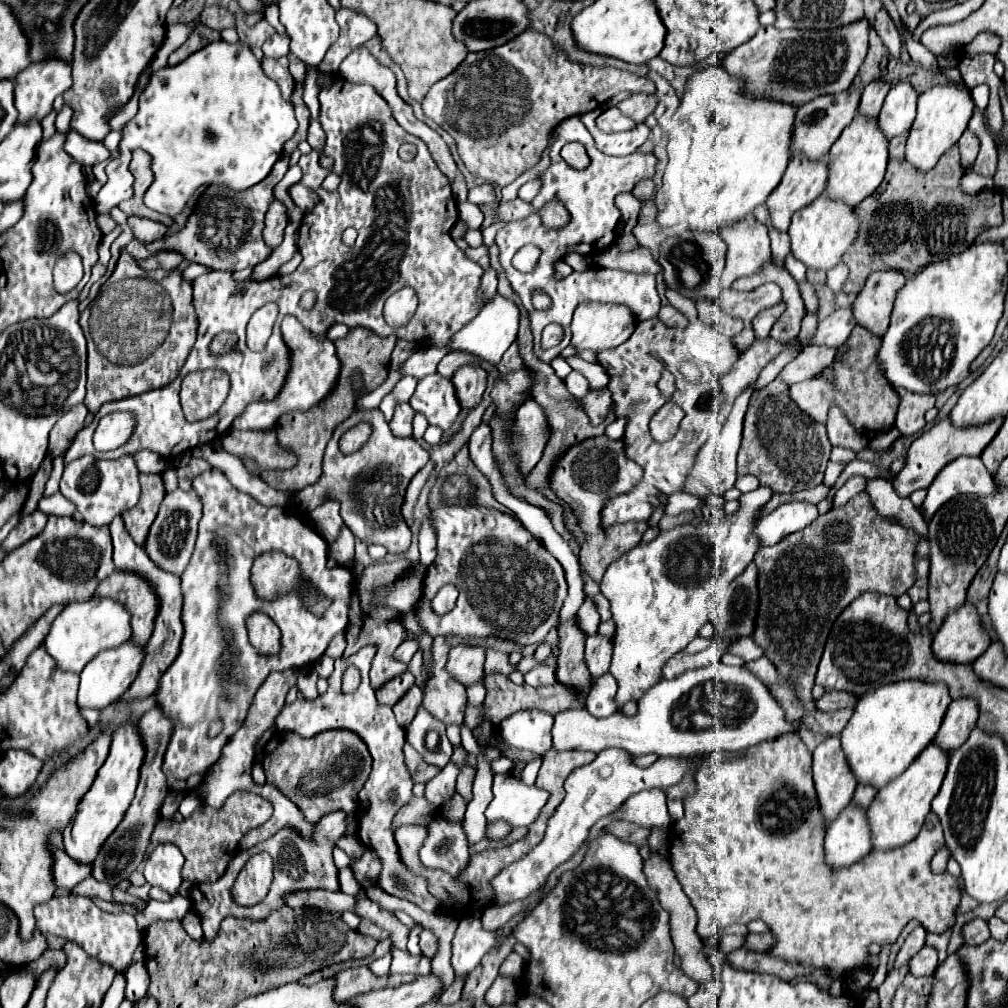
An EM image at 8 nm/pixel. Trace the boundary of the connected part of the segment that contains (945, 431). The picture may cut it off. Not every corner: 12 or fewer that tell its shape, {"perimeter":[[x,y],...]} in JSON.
{"perimeter":[[942,420],[908,448],[890,480],[908,498],[958,456],[980,456],[1002,424]]}

